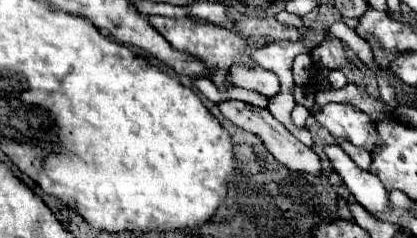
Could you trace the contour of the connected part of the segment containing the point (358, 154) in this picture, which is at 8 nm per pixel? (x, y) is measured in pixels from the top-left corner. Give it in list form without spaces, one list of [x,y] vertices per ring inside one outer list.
[[[337,139],[337,143],[339,143],[339,147],[341,147],[343,151],[349,153],[349,157],[355,161],[357,167],[361,167],[361,169],[369,169],[369,167],[371,167],[371,153],[367,153],[367,151],[361,149],[361,147],[351,145],[349,141],[339,141],[339,139]]]

